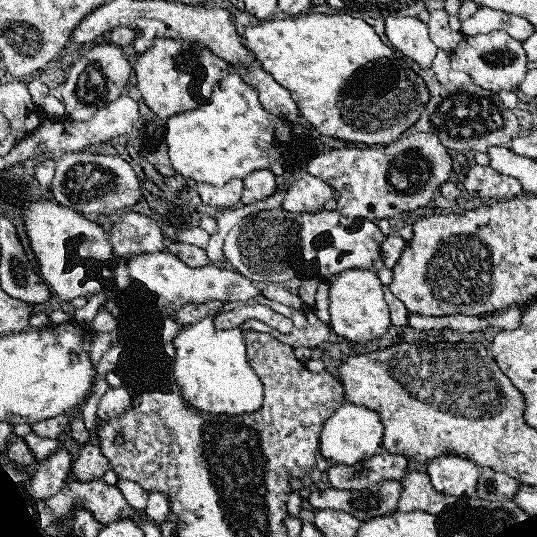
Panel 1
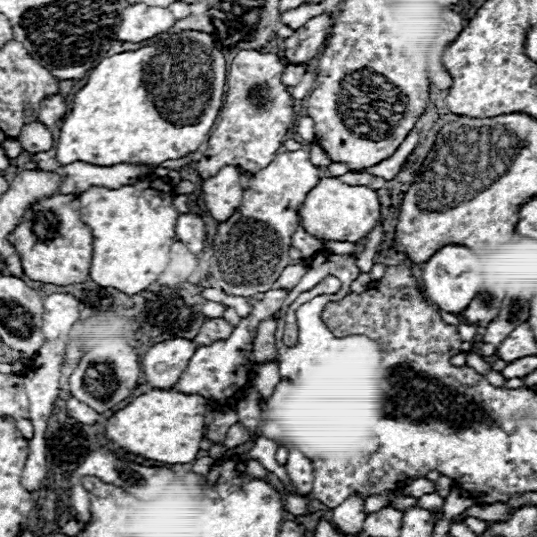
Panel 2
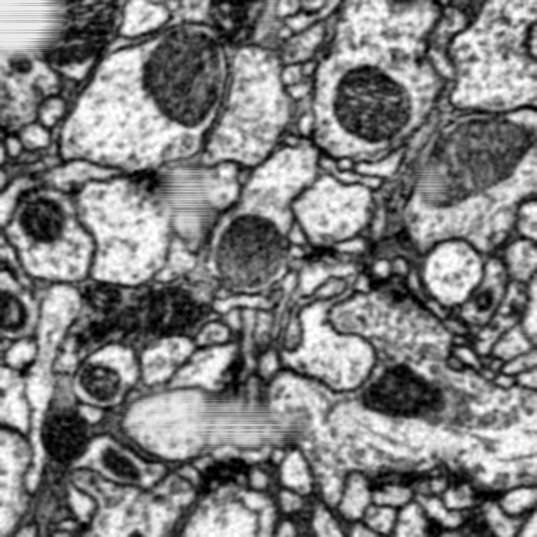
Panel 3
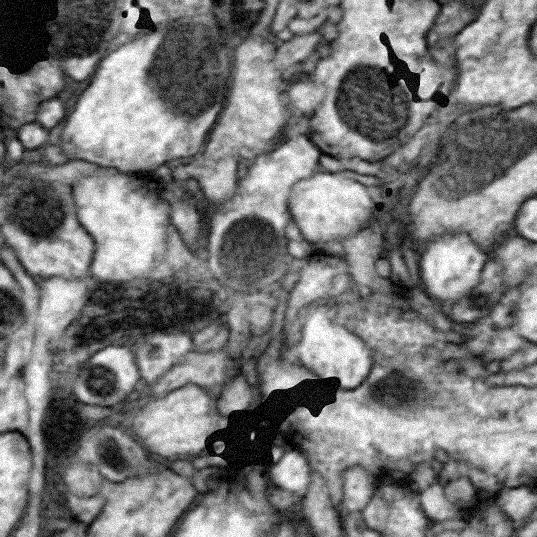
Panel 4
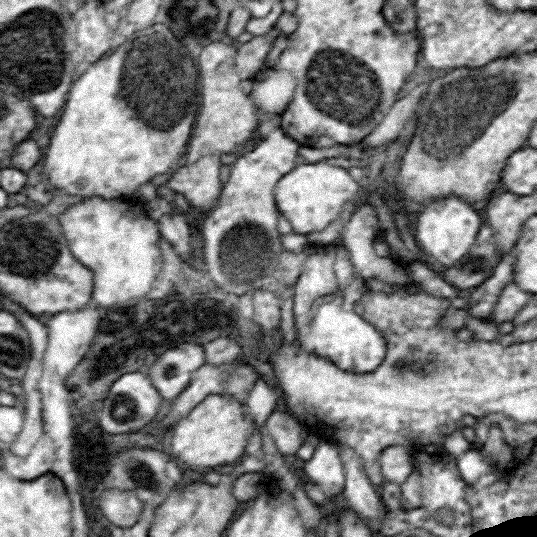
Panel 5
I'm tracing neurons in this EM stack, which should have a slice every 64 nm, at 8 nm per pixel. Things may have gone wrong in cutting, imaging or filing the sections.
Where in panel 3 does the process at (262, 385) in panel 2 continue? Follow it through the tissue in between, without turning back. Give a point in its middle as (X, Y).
(269, 364)

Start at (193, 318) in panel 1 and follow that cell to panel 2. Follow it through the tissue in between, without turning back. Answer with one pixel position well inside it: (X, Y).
(265, 350)

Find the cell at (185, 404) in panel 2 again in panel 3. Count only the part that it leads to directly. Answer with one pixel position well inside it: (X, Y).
(175, 425)

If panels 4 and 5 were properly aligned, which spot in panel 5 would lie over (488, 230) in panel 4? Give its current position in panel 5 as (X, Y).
(478, 192)

